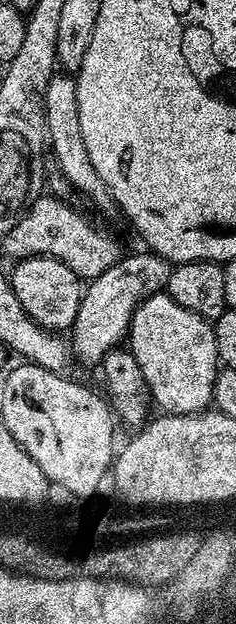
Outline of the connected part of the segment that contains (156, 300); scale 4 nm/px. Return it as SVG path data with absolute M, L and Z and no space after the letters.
M168 293L151 295L137 304L137 310L130 320L127 346L142 369L142 376L148 386L152 401L162 406L161 410L170 414L198 414L208 411L213 402L213 385L217 379L219 363L213 327L195 312L187 312L183 304L175 304Z

